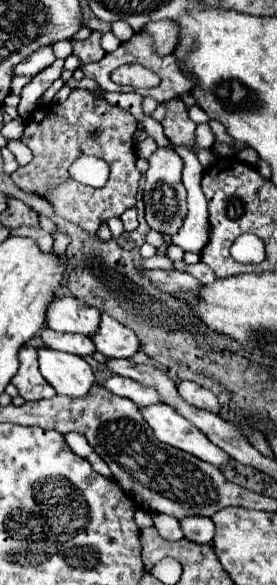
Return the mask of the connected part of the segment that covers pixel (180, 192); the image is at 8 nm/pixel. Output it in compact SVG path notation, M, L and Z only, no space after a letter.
M157 148L155 154L149 158L149 170L145 172L145 220L151 226L151 230L175 236L187 216L187 192L181 184L181 170L183 160L177 156L171 148Z

